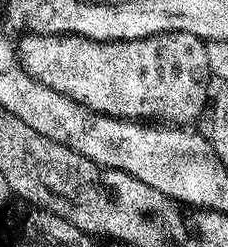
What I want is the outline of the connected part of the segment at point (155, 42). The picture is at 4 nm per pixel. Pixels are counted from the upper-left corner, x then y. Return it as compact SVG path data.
M165 32L157 36L149 36L141 40L129 40L128 42L93 42L88 38L73 38L70 36L45 36L43 34L27 34L20 37L17 42L17 53L23 67L41 84L53 88L53 92L61 92L77 104L88 106L90 110L96 110L98 114L108 114L110 118L126 118L128 120L154 120L159 124L170 124L180 128L190 127L209 106L209 92L207 94L207 81L212 81L209 59L206 56L207 43L197 36L189 36L189 32Z

